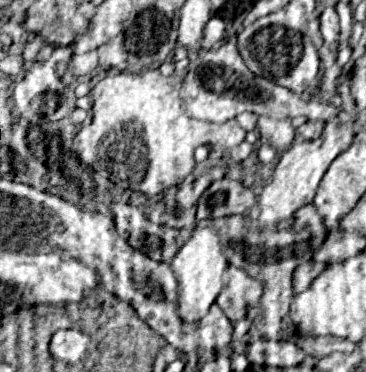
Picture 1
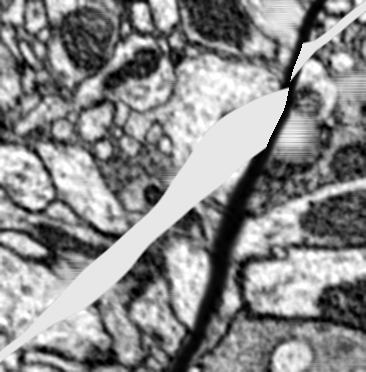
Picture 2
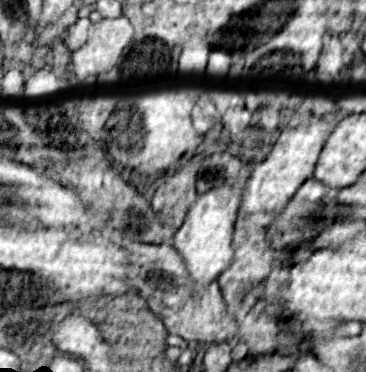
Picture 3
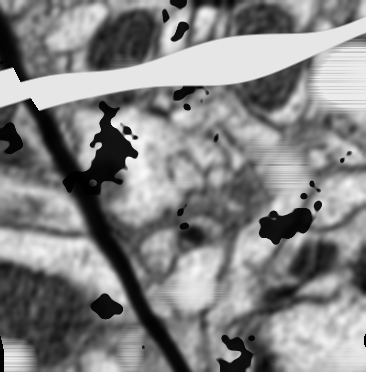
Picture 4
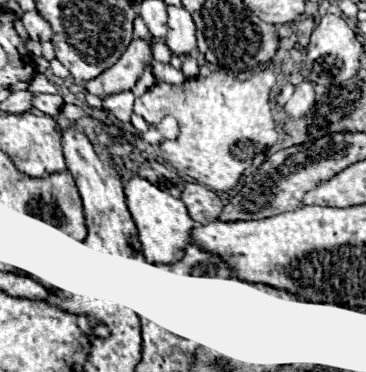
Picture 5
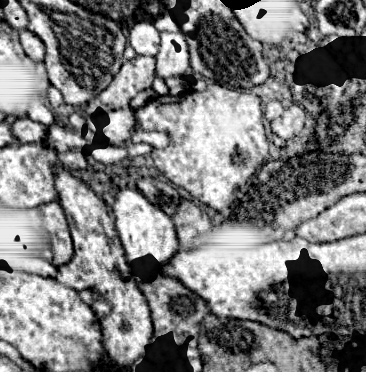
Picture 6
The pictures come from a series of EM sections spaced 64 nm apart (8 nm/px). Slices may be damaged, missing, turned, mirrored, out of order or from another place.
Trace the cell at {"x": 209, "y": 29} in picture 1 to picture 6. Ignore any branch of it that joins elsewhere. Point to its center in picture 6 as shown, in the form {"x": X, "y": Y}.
{"x": 145, "y": 39}

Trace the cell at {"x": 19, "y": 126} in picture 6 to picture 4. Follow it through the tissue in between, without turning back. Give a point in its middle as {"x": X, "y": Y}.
{"x": 315, "y": 160}

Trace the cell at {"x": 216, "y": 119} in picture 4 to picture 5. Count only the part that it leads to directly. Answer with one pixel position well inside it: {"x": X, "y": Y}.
{"x": 167, "y": 73}

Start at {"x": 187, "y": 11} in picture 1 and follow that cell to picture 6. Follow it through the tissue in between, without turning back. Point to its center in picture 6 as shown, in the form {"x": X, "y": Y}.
{"x": 172, "y": 60}

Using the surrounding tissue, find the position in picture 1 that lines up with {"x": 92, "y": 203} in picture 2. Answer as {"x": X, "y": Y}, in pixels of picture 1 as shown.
{"x": 277, "y": 206}

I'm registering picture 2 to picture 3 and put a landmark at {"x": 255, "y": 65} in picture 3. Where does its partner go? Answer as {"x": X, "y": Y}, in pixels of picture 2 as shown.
{"x": 104, "y": 19}

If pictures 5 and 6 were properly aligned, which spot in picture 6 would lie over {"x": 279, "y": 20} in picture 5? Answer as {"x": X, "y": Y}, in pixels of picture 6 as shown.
{"x": 269, "y": 44}

